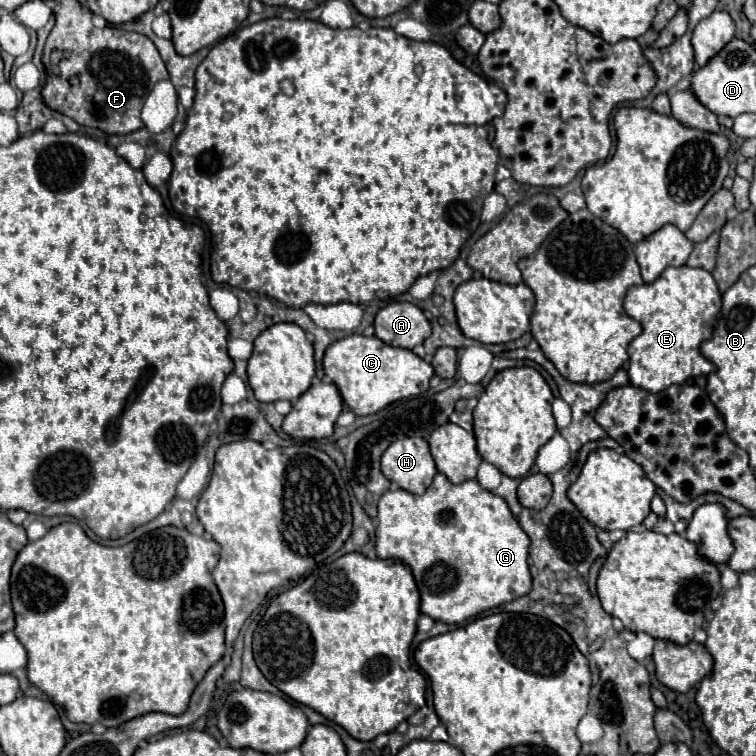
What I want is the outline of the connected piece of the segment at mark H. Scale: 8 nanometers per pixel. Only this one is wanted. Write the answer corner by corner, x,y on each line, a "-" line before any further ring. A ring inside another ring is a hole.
422,438
394,440
382,454
382,474
406,492
424,494
436,476
428,442

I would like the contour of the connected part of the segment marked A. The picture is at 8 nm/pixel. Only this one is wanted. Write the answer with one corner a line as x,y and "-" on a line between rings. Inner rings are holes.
392,302
384,306
376,314
374,328
382,342
410,350
432,334
428,318
412,302

